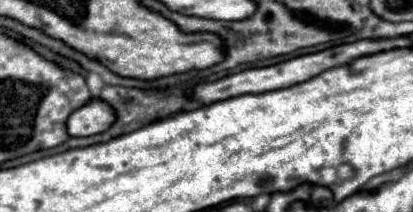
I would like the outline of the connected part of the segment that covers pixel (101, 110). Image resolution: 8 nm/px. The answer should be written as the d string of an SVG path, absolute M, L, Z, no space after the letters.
M91 99L85 107L71 113L67 119L67 133L69 137L89 137L109 129L115 121L113 109L99 99Z

